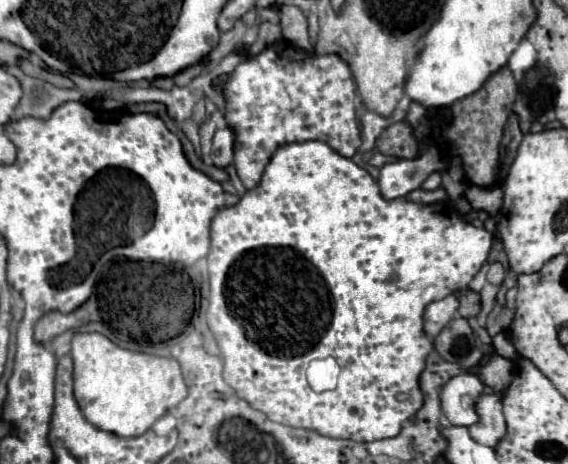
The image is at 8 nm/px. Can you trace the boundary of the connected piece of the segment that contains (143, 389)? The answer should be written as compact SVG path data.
M76 333L72 337L72 361L74 361L74 395L78 389L80 411L96 429L110 431L118 437L138 437L146 433L156 419L166 415L186 397L186 385L176 359L122 349L100 333Z

